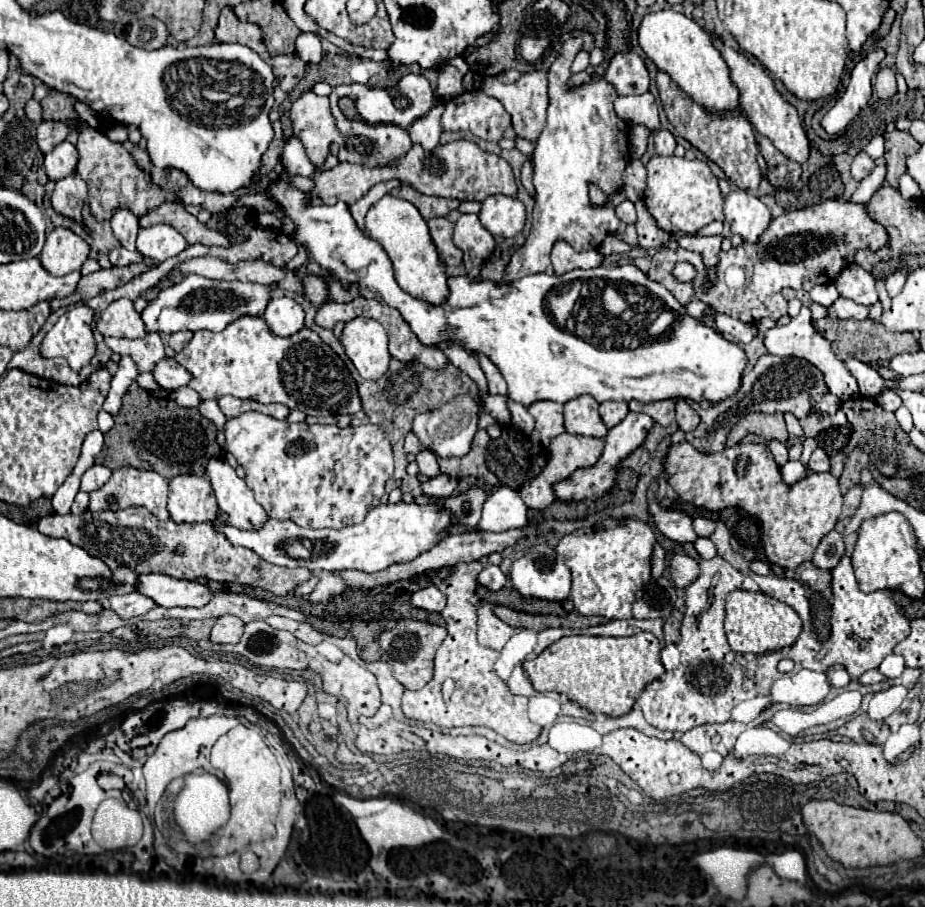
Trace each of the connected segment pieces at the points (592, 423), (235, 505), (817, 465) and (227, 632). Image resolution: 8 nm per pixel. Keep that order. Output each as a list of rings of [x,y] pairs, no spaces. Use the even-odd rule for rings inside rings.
[[[589,395],[565,403],[565,431],[581,437],[605,437],[607,427],[603,425],[597,407],[599,403]]]
[[[213,459],[207,465],[207,477],[211,481],[219,509],[227,515],[227,521],[245,531],[261,529],[269,519],[265,509],[255,501],[247,483],[237,477],[235,469],[223,459]]]
[[[815,449],[809,459],[811,471],[829,471],[829,455],[823,449]]]
[[[223,615],[217,619],[217,623],[213,625],[211,643],[237,643],[243,635],[243,623],[239,617],[233,615]]]

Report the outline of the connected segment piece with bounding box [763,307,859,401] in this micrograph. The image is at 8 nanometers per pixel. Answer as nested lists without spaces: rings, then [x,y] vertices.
[[[801,307],[799,315],[795,319],[791,319],[787,325],[781,325],[781,327],[773,327],[769,329],[767,333],[763,333],[763,341],[765,341],[765,347],[771,355],[779,355],[779,357],[799,357],[799,359],[807,359],[809,363],[813,363],[823,375],[825,375],[825,383],[829,385],[829,391],[833,395],[837,395],[841,401],[849,399],[849,397],[859,397],[859,387],[857,387],[857,379],[855,375],[845,367],[845,361],[841,361],[833,349],[831,349],[831,343],[821,337],[819,331],[813,329],[811,325],[811,311],[809,307]]]

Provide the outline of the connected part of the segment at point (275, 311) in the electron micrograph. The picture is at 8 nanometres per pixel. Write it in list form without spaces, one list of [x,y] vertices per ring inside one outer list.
[[[291,297],[271,299],[267,305],[267,311],[263,315],[269,329],[279,337],[289,337],[289,335],[295,335],[297,331],[301,331],[303,317],[305,317],[305,313],[303,313],[301,305]]]

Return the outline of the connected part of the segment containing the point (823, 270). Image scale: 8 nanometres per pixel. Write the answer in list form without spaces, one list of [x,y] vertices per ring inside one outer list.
[[[825,201],[821,205],[787,211],[773,219],[771,227],[763,233],[761,241],[751,245],[743,243],[727,253],[727,263],[717,271],[715,283],[703,289],[707,269],[699,263],[699,253],[681,247],[661,247],[651,259],[649,279],[661,283],[673,291],[673,267],[679,261],[689,261],[697,269],[693,287],[697,299],[703,299],[719,313],[731,315],[743,323],[757,323],[763,317],[779,319],[787,313],[787,301],[781,297],[783,287],[811,291],[815,285],[829,285],[837,279],[837,273],[851,265],[859,249],[883,249],[889,243],[889,235],[883,225],[877,225],[869,217],[867,205],[851,201]]]

